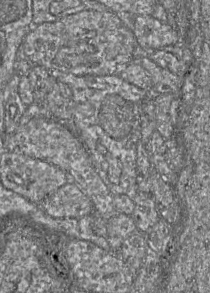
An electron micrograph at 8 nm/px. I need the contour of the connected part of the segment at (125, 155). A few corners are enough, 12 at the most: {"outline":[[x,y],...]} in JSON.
{"outline":[[49,70],[110,193],[134,199],[141,103],[118,75]]}

